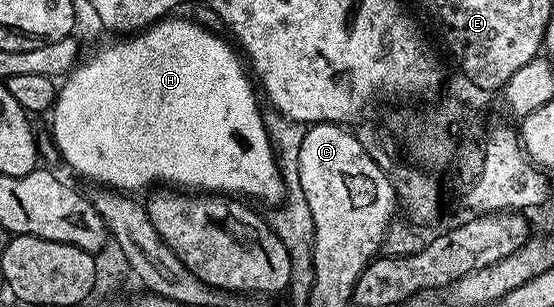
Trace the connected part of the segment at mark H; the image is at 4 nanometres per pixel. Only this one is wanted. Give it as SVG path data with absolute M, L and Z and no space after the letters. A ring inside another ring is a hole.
M168 16L154 22L142 32L120 37L118 39L120 42L111 42L108 46L101 47L96 54L91 54L88 58L86 55L75 69L66 75L62 83L64 86L58 87L53 113L50 115L50 118L52 117L51 134L55 137L55 146L59 149L60 156L81 177L95 182L91 184L98 184L100 187L110 188L116 192L135 192L131 190L143 190L154 182L163 182L159 184L167 188L178 188L183 192L218 192L224 196L242 196L247 200L256 198L259 202L271 202L270 204L284 201L283 175L279 172L279 160L275 156L275 150L267 135L267 128L263 123L263 110L261 105L259 106L260 95L257 93L256 83L240 51L226 37L223 39L221 35L206 30L201 23L175 17L179 16Z

